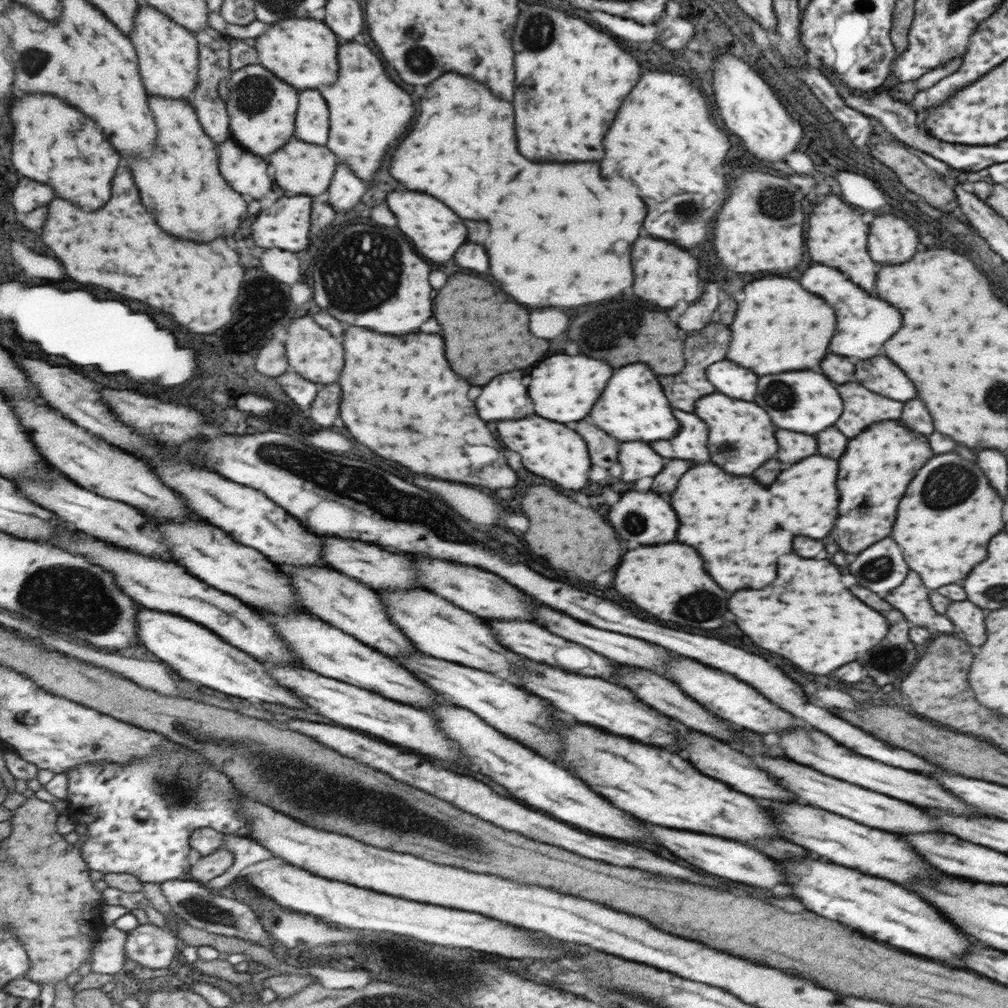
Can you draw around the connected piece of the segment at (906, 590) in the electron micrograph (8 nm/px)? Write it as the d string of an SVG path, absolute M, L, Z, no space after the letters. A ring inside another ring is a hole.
M915 572L907 576L907 584L903 584L899 592L891 592L891 596L885 596L885 600L891 600L891 604L895 604L895 608L899 608L899 612L919 628L927 628L929 632L953 632L953 624L945 616L937 616L931 608L927 588L921 584Z

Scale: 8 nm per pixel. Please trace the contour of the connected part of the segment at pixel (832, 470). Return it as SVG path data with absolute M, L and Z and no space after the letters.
M807 456L787 470L783 470L771 488L773 506L779 510L777 524L783 530L789 530L793 536L807 536L807 538L825 538L837 518L837 490L835 490L835 476L837 476L837 462L823 458L823 456Z

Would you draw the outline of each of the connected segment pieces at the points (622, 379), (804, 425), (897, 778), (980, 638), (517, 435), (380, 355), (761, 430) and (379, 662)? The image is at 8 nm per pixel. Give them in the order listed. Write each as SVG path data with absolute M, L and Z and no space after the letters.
M629 364L615 370L615 380L607 384L603 400L595 404L595 412L589 416L597 428L619 442L653 442L669 440L679 432L679 424L671 414L671 406L663 396L659 382L645 364Z
M809 370L785 372L779 376L761 376L759 396L755 396L755 404L763 404L763 408L771 412L771 420L775 420L779 428L801 434L817 434L833 426L843 408L835 386L825 376Z
M795 730L795 732L779 736L779 740L783 740L783 744L787 744L787 752L791 752L791 760L795 760L797 764L815 768L817 772L823 772L825 776L833 776L833 778L845 780L849 784L859 784L861 788L875 788L875 792L887 792L887 796L899 796L899 800L907 800L909 804L945 810L953 816L983 816L983 812L961 802L949 790L939 786L935 780L919 776L915 772L901 770L901 768L891 768L887 764L879 764L879 762L869 760L865 756L853 754L847 748L837 746L831 740L831 736L827 736L825 732L805 732L805 730L799 732L799 730Z
M967 600L951 602L947 608L947 616L951 616L951 620L955 620L957 630L961 634L965 634L967 642L973 646L981 646L985 642L985 626L983 626L985 614L987 614L985 610L973 606Z
M527 416L527 420L509 420L495 426L499 432L499 440L503 440L503 444L507 444L509 450L521 456L521 462L529 472L545 480L551 480L559 488L567 490L579 490L587 484L587 472L591 466L587 448L581 436L573 430L565 428L563 424L543 420L539 416Z
M353 326L345 334L345 344L347 372L343 372L341 380L341 418L357 442L417 474L429 474L441 480L473 484L489 490L513 488L517 484L515 472L505 462L503 446L497 442L497 438L493 438L485 422L477 418L473 402L467 398L469 384L449 370L443 356L441 336L421 332L411 336L381 336L377 332Z
M711 394L699 400L699 408L695 408L695 412L699 412L699 416L711 424L711 462L719 464L723 472L747 476L777 452L773 438L775 428L769 422L769 416L753 402L731 400L723 394Z
M263 612L263 616L273 626L277 626L283 636L287 636L287 640L297 650L297 654L303 658L307 668L311 668L323 676L355 684L357 688L367 688L371 692L379 692L379 696L387 696L389 700L399 700L401 704L411 704L417 708L443 704L441 696L435 694L431 688L427 688L409 670L401 668L387 656L381 656L379 652L357 642L343 630L331 628L331 624L327 624L323 620L313 620L311 616L275 616L271 612Z

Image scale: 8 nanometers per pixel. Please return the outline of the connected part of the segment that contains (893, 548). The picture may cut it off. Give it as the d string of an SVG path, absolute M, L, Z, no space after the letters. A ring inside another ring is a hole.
M883 538L879 544L871 544L871 548L859 552L847 570L859 580L859 586L871 588L875 594L891 592L909 572L901 558L901 550L891 538ZM897 580L899 584L895 584Z

